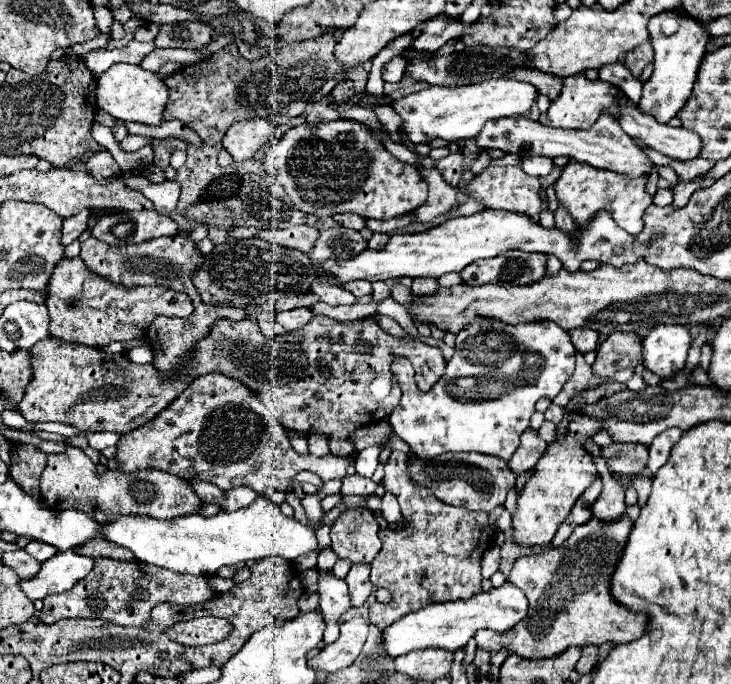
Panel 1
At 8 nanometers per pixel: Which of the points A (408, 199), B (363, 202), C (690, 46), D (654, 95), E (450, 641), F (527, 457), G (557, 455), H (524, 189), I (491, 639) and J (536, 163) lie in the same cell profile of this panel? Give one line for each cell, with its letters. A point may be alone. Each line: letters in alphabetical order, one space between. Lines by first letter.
A B
C D
E
F
G
H
I
J

